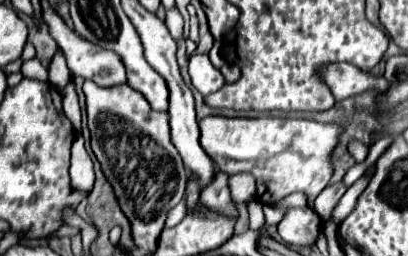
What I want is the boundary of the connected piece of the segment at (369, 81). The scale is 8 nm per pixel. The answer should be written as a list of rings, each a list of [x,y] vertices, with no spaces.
[[[331,63],[323,69],[323,79],[331,87],[337,101],[343,101],[347,97],[359,95],[361,91],[387,90],[387,80],[382,77],[375,77],[373,73],[361,71],[359,67],[353,67],[349,63]]]

